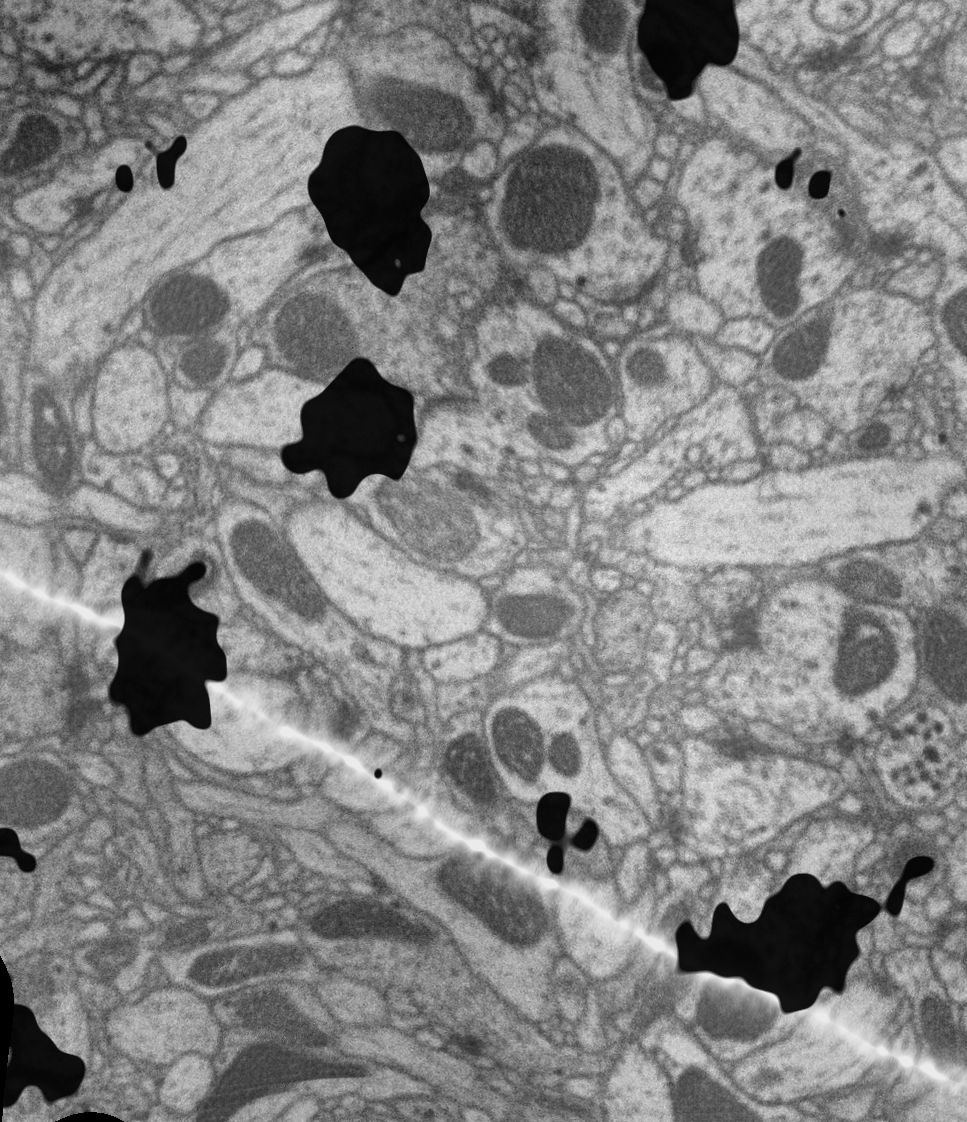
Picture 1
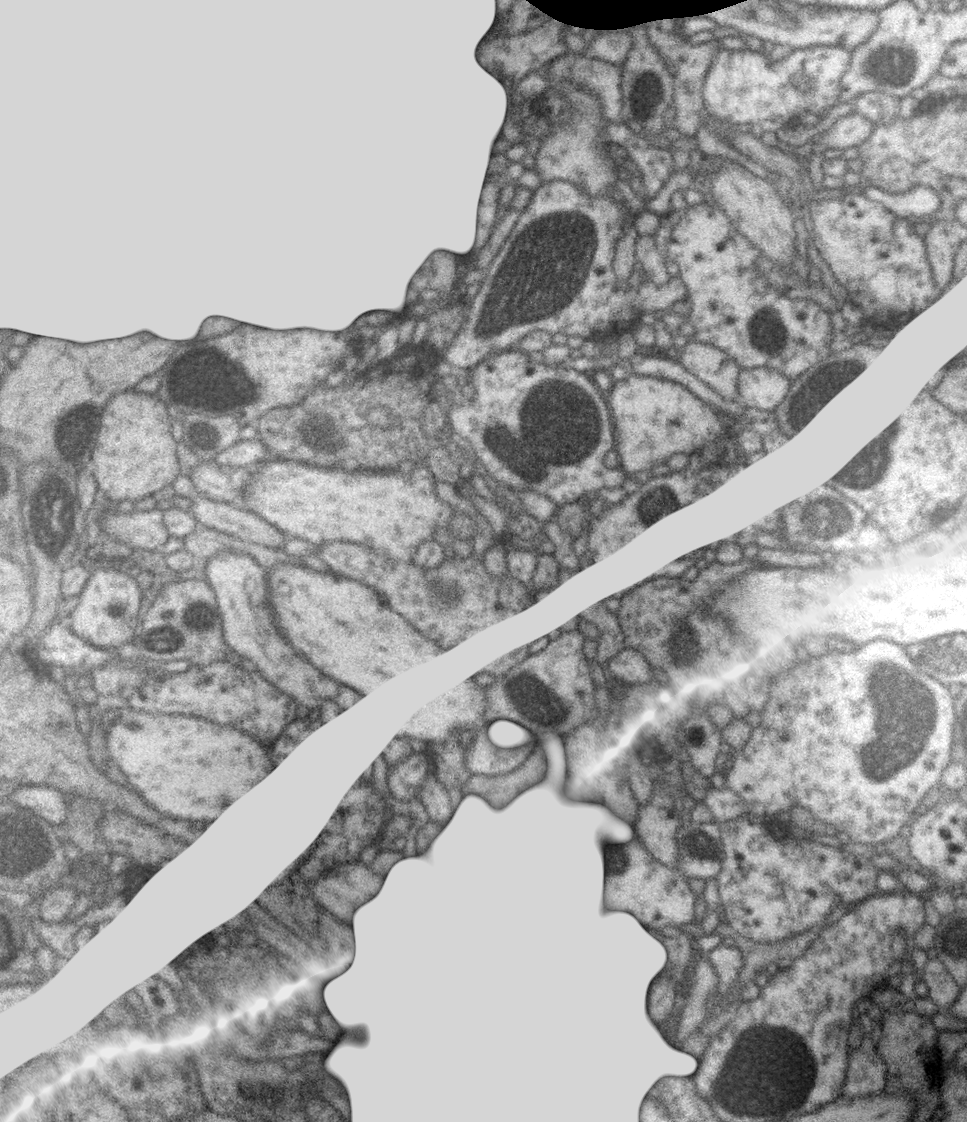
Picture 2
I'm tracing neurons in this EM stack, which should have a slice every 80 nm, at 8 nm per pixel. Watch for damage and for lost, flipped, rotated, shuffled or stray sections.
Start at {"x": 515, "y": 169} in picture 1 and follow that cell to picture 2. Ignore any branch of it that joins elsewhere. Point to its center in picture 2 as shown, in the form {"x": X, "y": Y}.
{"x": 553, "y": 271}

